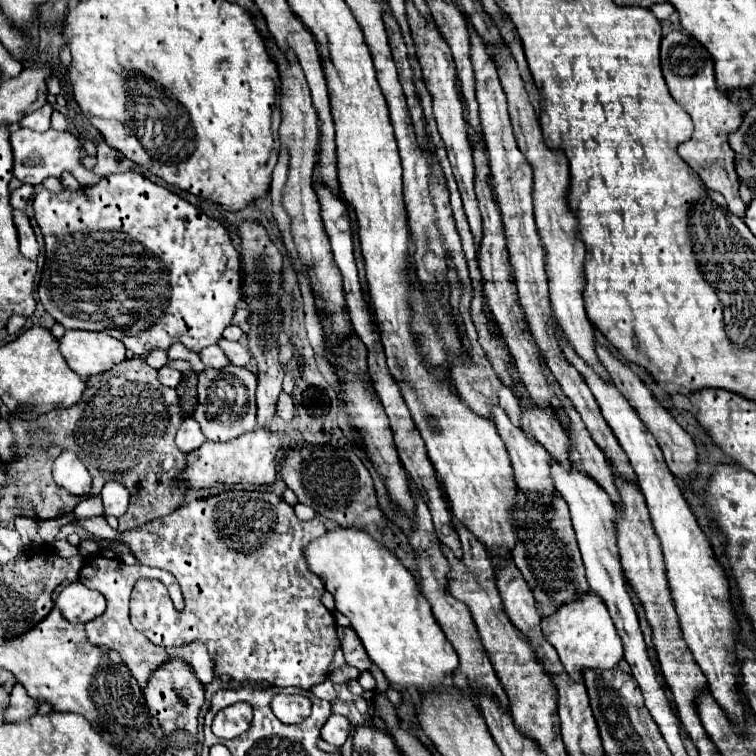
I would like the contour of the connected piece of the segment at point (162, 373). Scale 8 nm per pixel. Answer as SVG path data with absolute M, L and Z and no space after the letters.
M162 367L162 369L158 369L158 379L160 379L160 383L164 383L168 387L176 387L182 379L182 373L176 369L170 369L170 367Z

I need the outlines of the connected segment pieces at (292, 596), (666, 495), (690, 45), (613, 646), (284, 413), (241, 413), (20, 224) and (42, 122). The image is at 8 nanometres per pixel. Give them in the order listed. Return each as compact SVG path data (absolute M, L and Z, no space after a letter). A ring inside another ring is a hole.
M230 489L230 491L224 491L224 493L218 493L218 495L210 495L210 497L204 497L204 499L198 499L194 503L186 503L182 505L180 509L176 509L176 513L172 515L166 515L166 517L160 517L160 519L154 519L150 521L148 525L144 527L136 527L136 529L130 529L130 531L124 531L124 533L118 533L114 531L106 521L104 517L94 517L94 519L86 519L86 521L78 521L90 535L98 535L102 539L108 539L108 541L118 541L118 543L124 543L130 547L132 555L142 563L142 565L148 565L148 567L158 567L158 569L164 569L164 571L170 571L176 581L180 583L182 587L182 595L184 595L184 601L186 601L186 609L184 611L176 611L172 609L172 601L166 593L164 587L160 587L158 583L150 583L150 581L138 581L134 585L134 591L132 591L132 599L130 599L130 619L132 619L132 625L144 633L154 645L162 645L162 647L184 647L188 643L202 643L208 647L208 655L212 659L212 671L214 671L214 677L220 677L220 675L230 675L234 681L264 681L264 683L270 683L272 687L288 687L288 685L296 685L296 687L302 687L302 689L312 689L314 685L322 683L326 679L326 671L334 659L334 649L338 647L338 637L336 637L336 621L334 621L334 615L322 605L320 597L322 593L326 591L324 589L324 583L318 575L312 575L312 571L308 569L306 565L306 559L304 559L304 547L308 543L312 543L314 539L322 537L328 529L326 525L320 521L320 519L312 519L312 521L300 521L296 515L294 515L294 509L278 495L274 493L262 493L262 491L246 491L246 489Z
M558 329L554 331L554 337L558 339L558 345L566 357L568 363L576 367L576 371L584 377L586 385L590 387L594 399L600 405L602 417L614 431L620 447L626 451L630 465L638 477L640 491L646 499L646 507L650 513L652 527L662 543L664 553L664 565L670 585L670 595L674 601L674 609L680 619L684 641L694 655L694 661L700 665L702 673L708 679L708 687L712 693L716 693L716 701L728 709L728 713L740 715L740 701L736 701L736 617L732 613L730 605L730 591L728 591L728 579L724 575L724 569L714 559L712 547L708 539L704 537L702 529L696 523L696 517L692 515L686 499L682 497L680 487L676 485L674 475L670 473L662 451L652 437L652 433L642 425L636 409L630 405L630 401L618 391L618 387L608 379L600 377L592 365L588 365L570 345L570 341L564 337L564 333Z
M670 31L662 39L660 63L670 95L688 111L694 121L694 133L688 141L678 145L678 155L692 167L692 171L700 175L708 189L718 191L726 197L730 213L734 213L736 217L744 217L746 205L738 195L738 177L734 171L736 153L728 145L728 133L736 131L742 121L740 103L732 101L730 95L716 85L712 57L692 35L684 31Z
M594 591L568 605L562 605L552 617L544 617L542 621L544 621L542 631L546 641L552 643L552 647L558 651L564 669L576 681L582 681L580 669L586 667L612 669L624 657L624 645L608 613L608 607L600 597L596 597Z
M280 393L280 399L278 399L278 405L276 405L276 413L282 417L282 419L292 419L294 416L294 402L293 398L288 393Z
M226 365L198 373L198 407L194 419L210 441L230 441L248 429L256 429L256 375L246 367Z
M14 211L14 225L16 225L18 237L20 237L20 253L26 259L34 261L38 257L38 241L36 241L34 229L24 211Z
M46 103L44 107L40 107L40 111L34 111L34 113L26 115L20 121L20 127L32 129L32 131L46 131L50 127L50 115L52 115L52 107Z

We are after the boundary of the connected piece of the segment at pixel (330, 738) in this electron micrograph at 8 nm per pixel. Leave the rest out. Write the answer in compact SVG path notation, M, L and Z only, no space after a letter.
M332 713L332 715L328 717L328 721L326 721L326 725L322 727L322 739L328 741L330 745L342 747L342 745L346 743L346 739L350 737L352 731L354 731L354 727L350 725L348 717Z

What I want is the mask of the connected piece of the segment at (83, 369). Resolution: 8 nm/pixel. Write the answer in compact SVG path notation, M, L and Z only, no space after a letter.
M68 329L60 339L60 351L74 373L82 379L104 373L126 359L126 347L108 333Z

